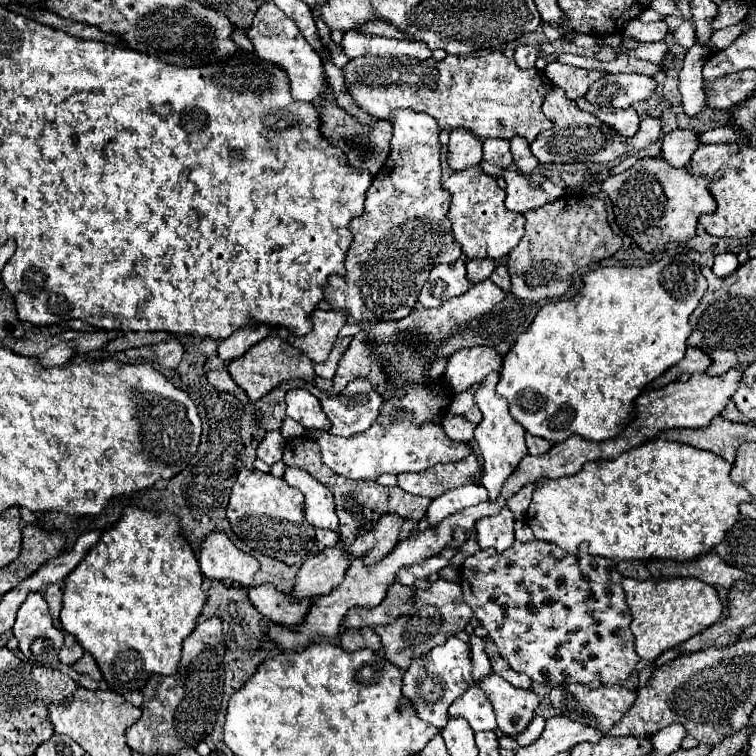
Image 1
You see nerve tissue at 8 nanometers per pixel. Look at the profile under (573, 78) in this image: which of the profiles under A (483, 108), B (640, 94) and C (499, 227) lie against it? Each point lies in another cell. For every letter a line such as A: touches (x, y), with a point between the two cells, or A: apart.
A: touches (548, 78)
B: touches (591, 84)
C: apart

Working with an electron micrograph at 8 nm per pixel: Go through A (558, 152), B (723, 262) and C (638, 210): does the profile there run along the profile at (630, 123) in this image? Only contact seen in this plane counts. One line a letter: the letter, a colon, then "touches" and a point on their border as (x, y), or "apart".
A: touches (608, 123)
B: apart
C: apart

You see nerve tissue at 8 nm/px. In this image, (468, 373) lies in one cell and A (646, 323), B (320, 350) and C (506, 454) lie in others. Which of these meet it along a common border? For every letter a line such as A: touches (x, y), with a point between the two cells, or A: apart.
A: touches (502, 364)
B: apart
C: touches (487, 375)

